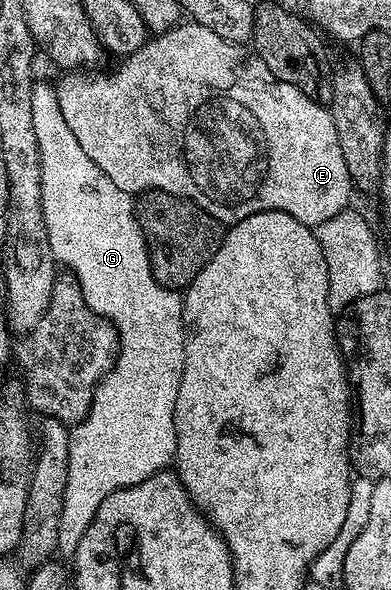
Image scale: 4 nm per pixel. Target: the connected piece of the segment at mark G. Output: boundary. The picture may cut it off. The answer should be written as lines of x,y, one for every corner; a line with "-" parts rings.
37,83
32,89
30,106
32,107
32,118
34,120
34,138
38,140
38,154
40,155
42,214
44,215
44,225
48,231
48,246
52,249
53,261
57,265
63,266
65,264
69,268
65,269
71,273
76,285
80,287
80,293
88,309
90,309
93,316
107,320
116,329
116,335
118,337
118,351
115,364
108,369
106,375
96,385
92,393
92,405
86,414
86,418
82,423
75,425
70,432
72,441
70,442
70,450
68,451
68,481
66,482
66,490
64,491
64,509
58,522
58,540
56,542
56,552
59,555
64,555
64,558
70,558
75,554
82,534
86,534
86,530
90,526
90,522
94,518
98,506
102,506
102,502
107,496
123,488
134,486
138,482
150,478
155,472
165,471
175,461
176,427
174,426
174,406
178,402
178,390
180,389
182,370
184,369
186,317
181,293
170,288
164,288
154,278
152,263
148,257
148,247
144,241
144,231
140,228
138,212
135,207
132,209
133,197
127,192
118,190
118,186
114,186
114,182
110,182
110,178
106,178
106,174
102,174
102,170
98,170
98,166
94,166
94,162
90,162
90,158
86,158
86,150
82,150
82,146
78,146
78,138
74,138
70,126
66,126
66,118
62,118
55,87
51,83
49,85

